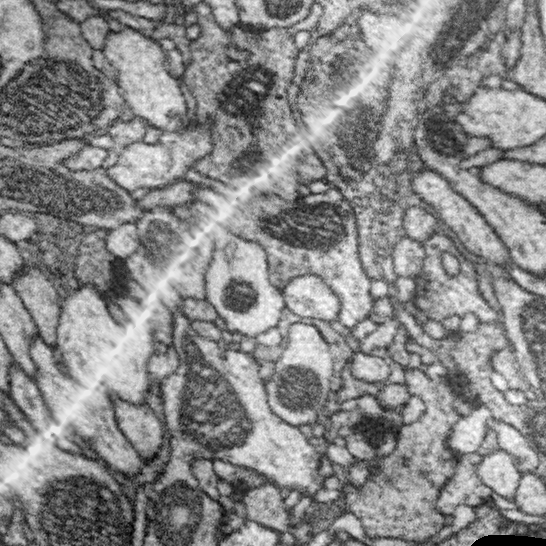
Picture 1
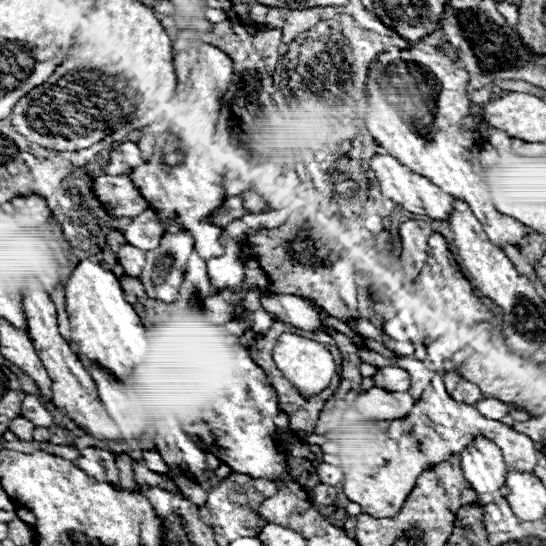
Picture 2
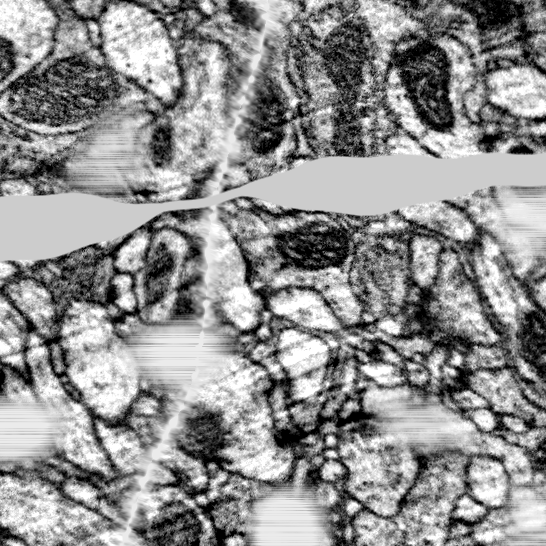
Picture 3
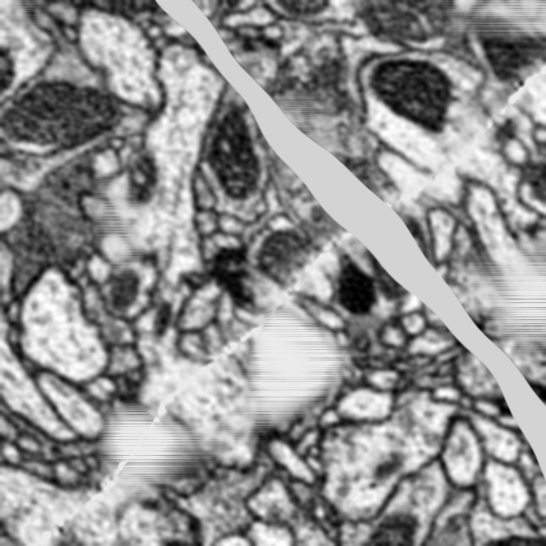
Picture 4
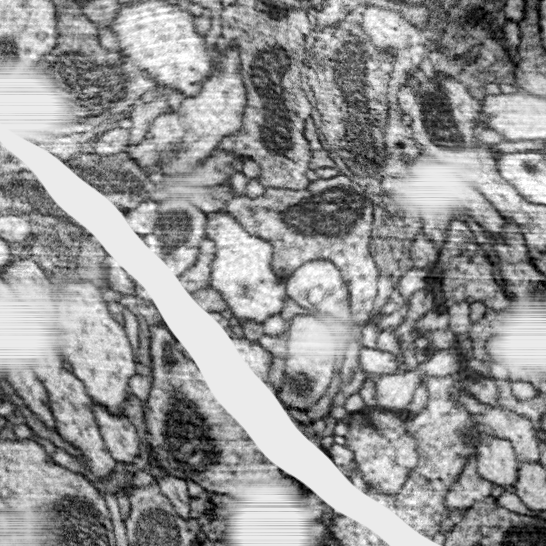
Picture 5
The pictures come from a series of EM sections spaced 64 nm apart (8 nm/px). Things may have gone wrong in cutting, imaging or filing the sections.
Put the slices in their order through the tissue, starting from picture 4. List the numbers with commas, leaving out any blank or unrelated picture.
4, 2, 3, 5, 1

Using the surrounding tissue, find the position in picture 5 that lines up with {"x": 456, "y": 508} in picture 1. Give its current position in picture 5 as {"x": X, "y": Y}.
{"x": 458, "y": 506}

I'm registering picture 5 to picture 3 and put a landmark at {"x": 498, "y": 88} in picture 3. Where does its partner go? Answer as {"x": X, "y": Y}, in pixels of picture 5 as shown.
{"x": 504, "y": 113}

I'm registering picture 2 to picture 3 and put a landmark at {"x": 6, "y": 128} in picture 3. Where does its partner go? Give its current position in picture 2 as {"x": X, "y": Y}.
{"x": 19, "y": 143}

